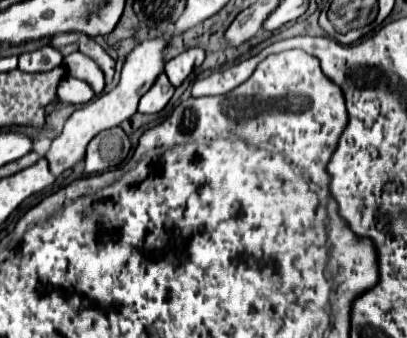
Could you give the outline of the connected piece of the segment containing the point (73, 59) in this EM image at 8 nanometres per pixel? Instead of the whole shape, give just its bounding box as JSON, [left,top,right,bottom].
[63,52,104,95]

